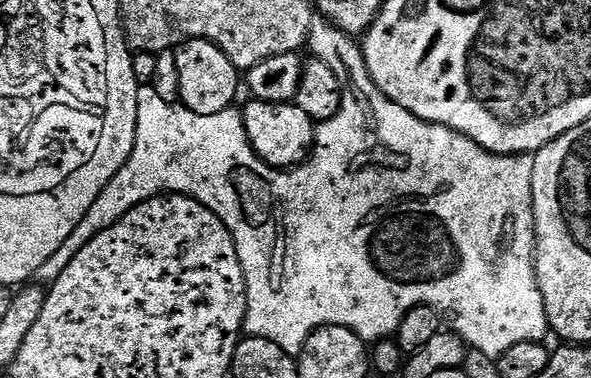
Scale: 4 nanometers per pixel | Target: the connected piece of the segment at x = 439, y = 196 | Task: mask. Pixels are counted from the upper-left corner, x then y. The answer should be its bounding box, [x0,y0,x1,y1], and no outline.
[37,16,549,359]

